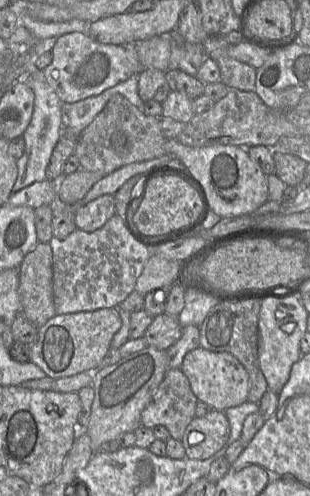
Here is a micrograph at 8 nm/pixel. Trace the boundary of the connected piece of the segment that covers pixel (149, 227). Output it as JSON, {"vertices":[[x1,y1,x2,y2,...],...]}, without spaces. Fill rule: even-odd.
{"vertices":[[174,175,154,177,148,182,133,215,136,238,161,238,181,233,197,223,201,210,202,201,198,193,182,178]]}

